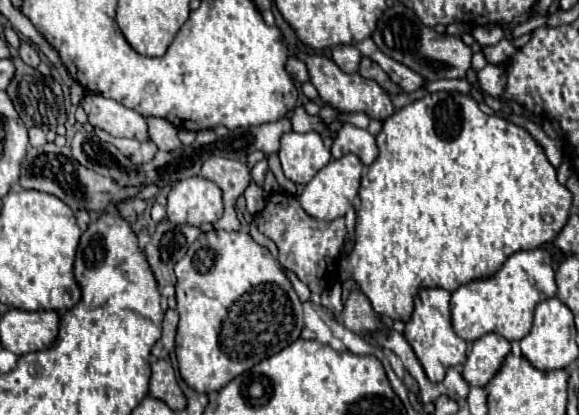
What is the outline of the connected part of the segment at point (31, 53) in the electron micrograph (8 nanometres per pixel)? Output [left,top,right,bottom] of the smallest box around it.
[20,42,40,68]

